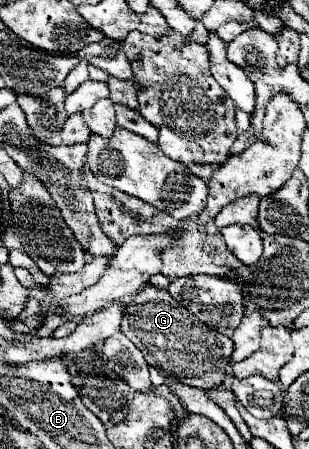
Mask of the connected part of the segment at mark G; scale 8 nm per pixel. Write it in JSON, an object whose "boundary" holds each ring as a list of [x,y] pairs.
{"boundary":[[[146,284],[132,298],[132,302],[126,306],[124,316],[122,316],[122,332],[140,348],[146,362],[150,366],[154,366],[164,378],[174,378],[174,380],[194,386],[194,388],[216,388],[216,386],[224,384],[226,366],[232,358],[232,340],[228,336],[208,328],[206,324],[202,324],[202,320],[192,316],[192,312],[188,312],[184,306],[180,306],[180,302],[172,300],[170,292],[166,292],[164,288]]]}

